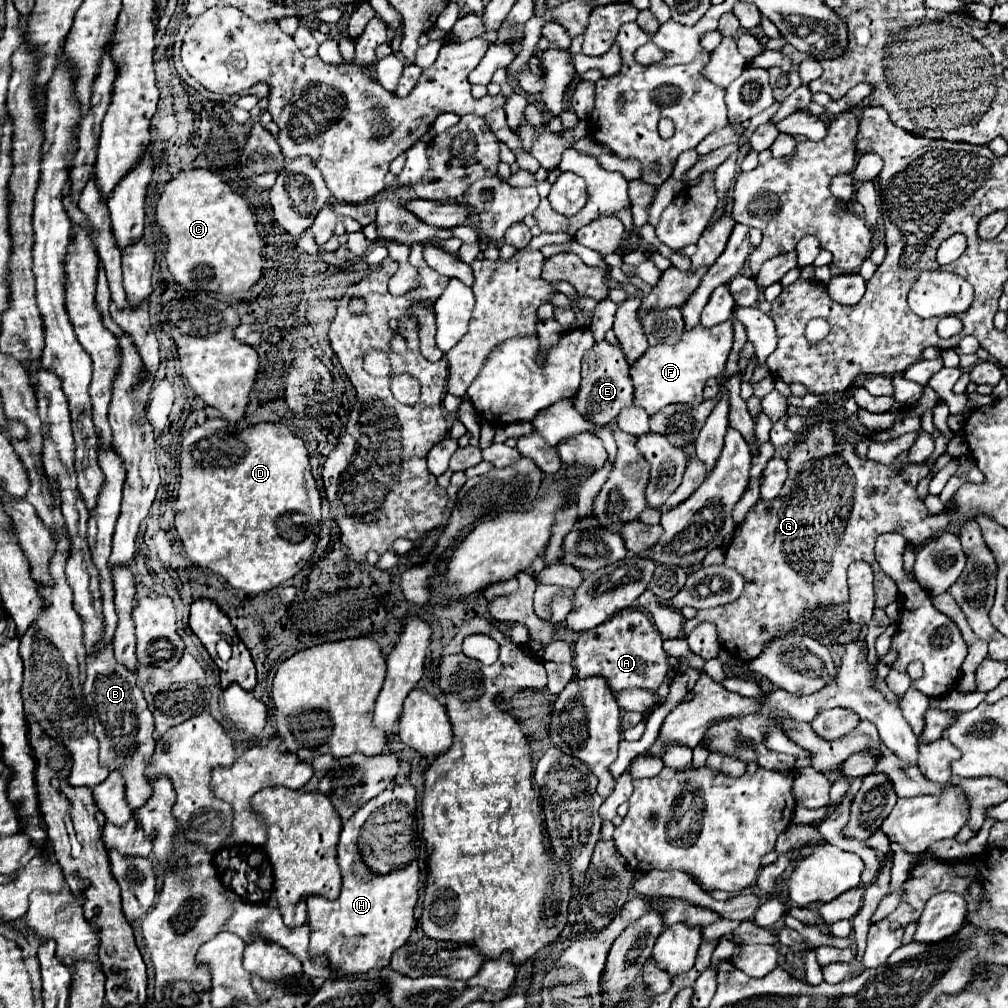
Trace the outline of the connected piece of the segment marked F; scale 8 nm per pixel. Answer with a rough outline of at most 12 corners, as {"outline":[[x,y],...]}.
{"outline":[[731,322],[651,346],[631,378],[635,404],[703,402],[707,364],[731,352]]}

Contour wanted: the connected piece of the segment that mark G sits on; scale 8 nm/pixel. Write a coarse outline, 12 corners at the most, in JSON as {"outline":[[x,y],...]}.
{"outline":[[807,430],[779,498],[735,528],[731,604],[699,610],[741,662],[849,602],[847,566],[875,570],[897,532],[949,524],[899,470]]}

